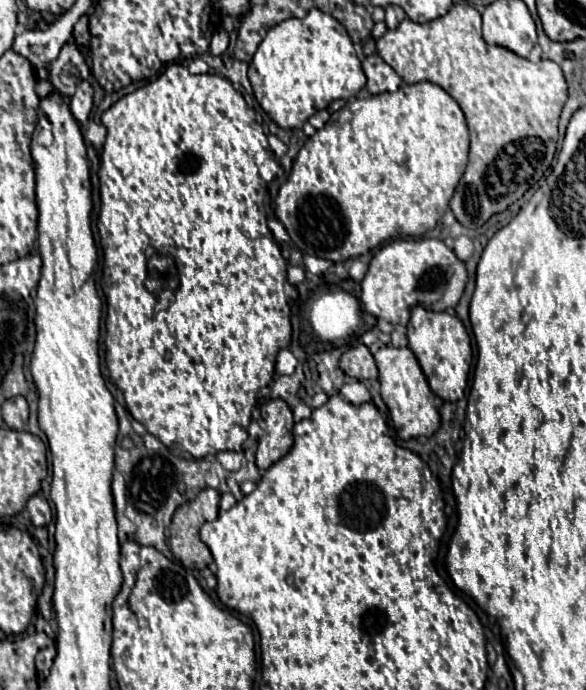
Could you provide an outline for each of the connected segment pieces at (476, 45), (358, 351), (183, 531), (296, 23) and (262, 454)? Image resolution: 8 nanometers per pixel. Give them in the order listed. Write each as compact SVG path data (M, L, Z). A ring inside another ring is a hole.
M457 3L447 15L423 25L405 17L397 29L387 31L376 40L376 48L377 53L399 73L405 83L437 83L459 103L465 113L471 133L469 163L451 199L451 209L461 225L467 229L481 227L491 215L505 211L513 201L523 197L523 193L533 187L551 167L557 147L557 123L567 101L567 83L557 63L541 59L541 65L537 65L505 47L487 45L481 37L481 15L467 3Z
M363 343L345 351L341 355L339 365L349 377L355 377L355 379L377 379L377 375L379 375L375 359L373 359L371 351L367 349L367 345L363 345Z
M203 489L195 499L175 511L169 527L170 549L174 558L187 569L205 569L213 561L211 551L199 537L199 529L203 523L217 519L219 501L220 495L215 489Z
M311 9L303 19L285 19L269 29L253 55L249 81L263 111L279 127L297 129L331 101L355 97L367 77L343 25L331 15Z
M271 399L261 405L263 435L259 437L257 467L267 469L279 461L293 445L293 415L283 399Z

